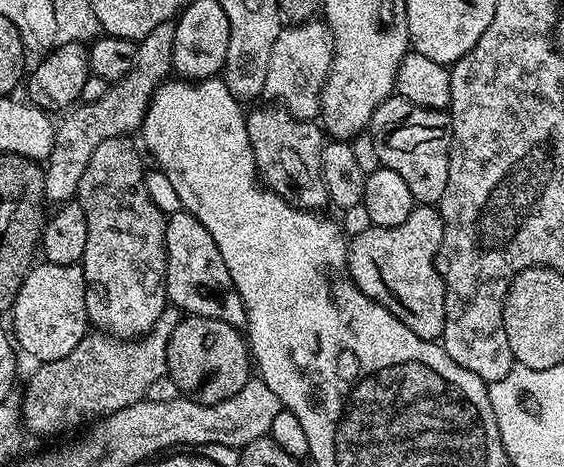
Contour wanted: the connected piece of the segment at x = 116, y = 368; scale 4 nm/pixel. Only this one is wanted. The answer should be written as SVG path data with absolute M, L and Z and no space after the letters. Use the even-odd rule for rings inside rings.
M165 308L156 326L143 337L135 339L89 331L70 355L37 364L22 392L20 420L23 428L40 437L48 437L82 421L108 417L114 411L122 411L122 407L145 400L153 382L162 379L168 372L168 340L181 319L175 308Z

